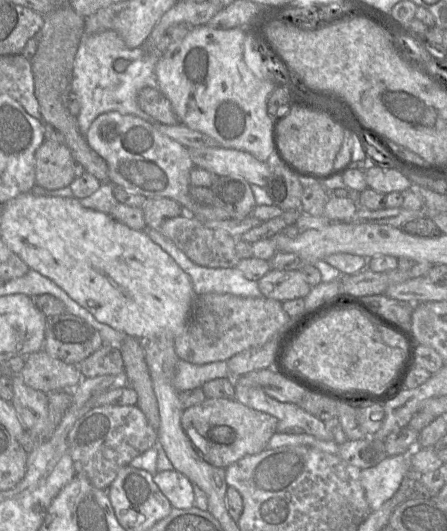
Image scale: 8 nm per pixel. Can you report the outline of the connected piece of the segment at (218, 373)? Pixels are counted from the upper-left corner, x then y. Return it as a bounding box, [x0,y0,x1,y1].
[173,359,230,392]

